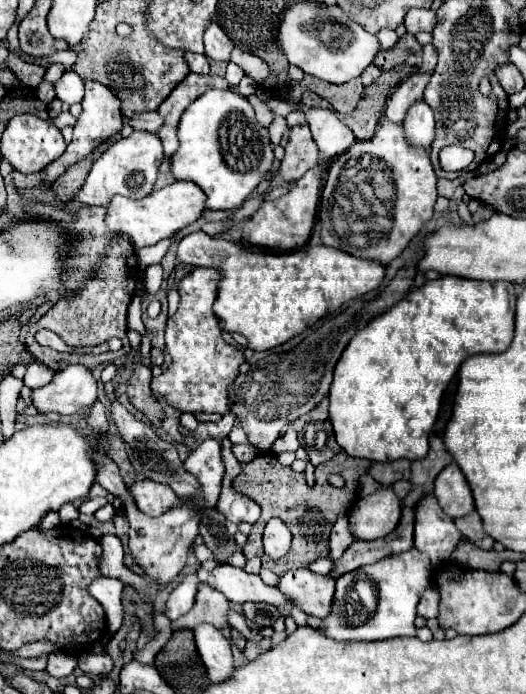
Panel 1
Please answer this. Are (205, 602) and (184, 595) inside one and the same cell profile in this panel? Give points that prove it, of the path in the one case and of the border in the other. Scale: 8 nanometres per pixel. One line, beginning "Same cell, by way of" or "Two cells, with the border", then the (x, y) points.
Two cells, with the border (171, 623), (191, 611), (200, 583)

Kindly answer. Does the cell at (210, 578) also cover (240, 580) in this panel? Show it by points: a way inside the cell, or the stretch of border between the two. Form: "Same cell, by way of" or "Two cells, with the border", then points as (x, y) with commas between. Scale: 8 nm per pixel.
Same cell, by way of (221, 580)

